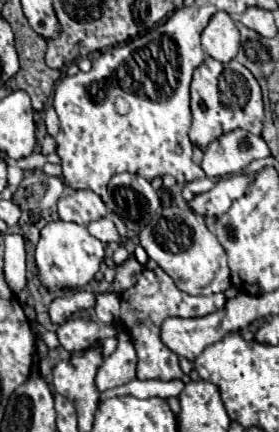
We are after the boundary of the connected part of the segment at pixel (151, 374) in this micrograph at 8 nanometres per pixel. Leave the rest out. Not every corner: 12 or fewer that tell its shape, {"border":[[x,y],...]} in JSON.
{"border":[[161,269],[121,293],[137,379],[181,379],[161,345],[167,317],[203,317],[224,293],[193,297]]}

